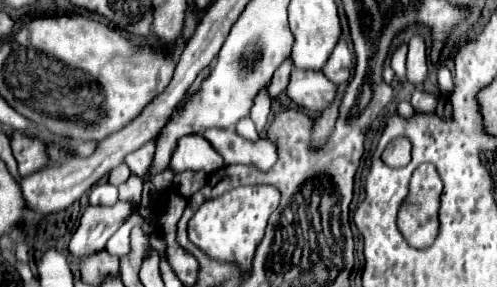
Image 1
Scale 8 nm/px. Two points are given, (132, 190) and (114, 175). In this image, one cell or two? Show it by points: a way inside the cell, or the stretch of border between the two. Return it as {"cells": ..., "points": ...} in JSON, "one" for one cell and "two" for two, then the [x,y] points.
{"cells":"two","points":[[117,187],[125,183],[132,173]]}

